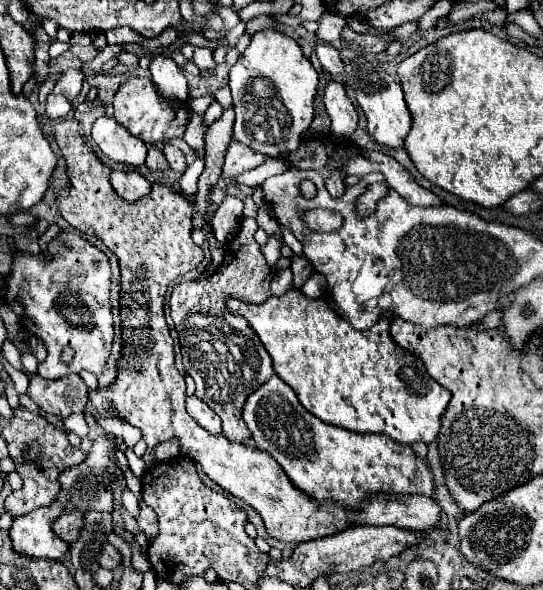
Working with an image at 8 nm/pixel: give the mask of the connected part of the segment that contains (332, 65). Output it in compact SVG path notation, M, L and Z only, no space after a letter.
M317 42L315 44L315 54L319 58L319 62L323 64L323 68L331 74L343 74L343 62L339 58L339 52L335 50L335 46L331 44L323 44L323 42Z

